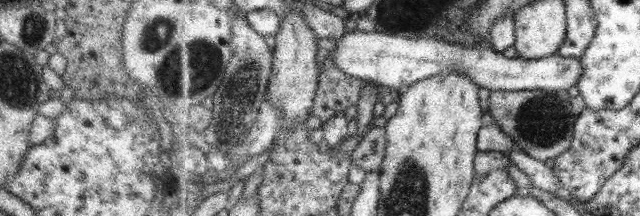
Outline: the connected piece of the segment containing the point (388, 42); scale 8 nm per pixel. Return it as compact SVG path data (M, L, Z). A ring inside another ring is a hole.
M354 31L337 40L336 48L329 54L336 67L350 76L371 81L378 86L388 86L390 89L402 91L405 87L432 78L440 73L464 73L474 79L482 88L491 91L528 91L534 87L557 89L562 94L578 85L578 80L584 72L581 59L565 57L560 54L526 60L526 58L507 58L500 51L491 50L487 45L458 45L452 42L436 41L434 38L404 38L390 34Z

